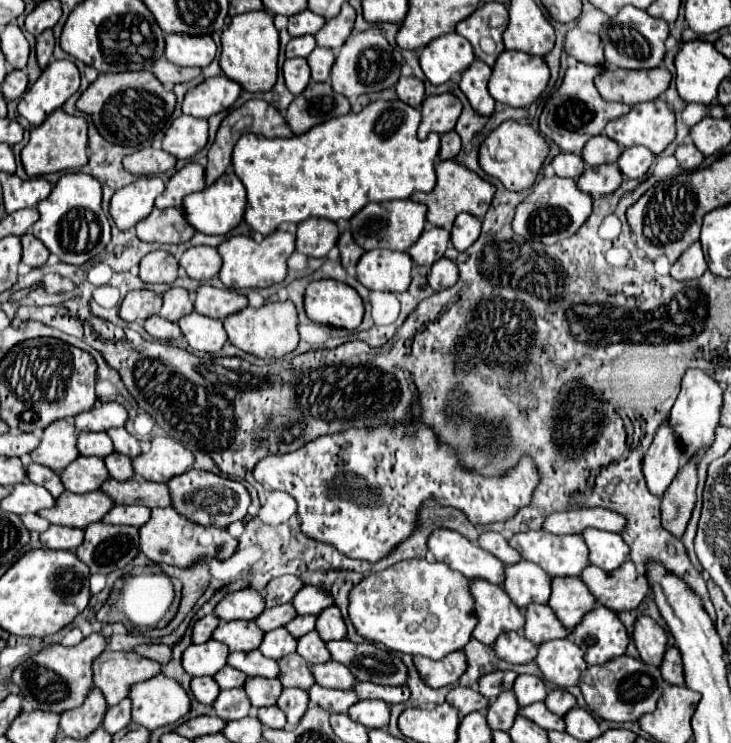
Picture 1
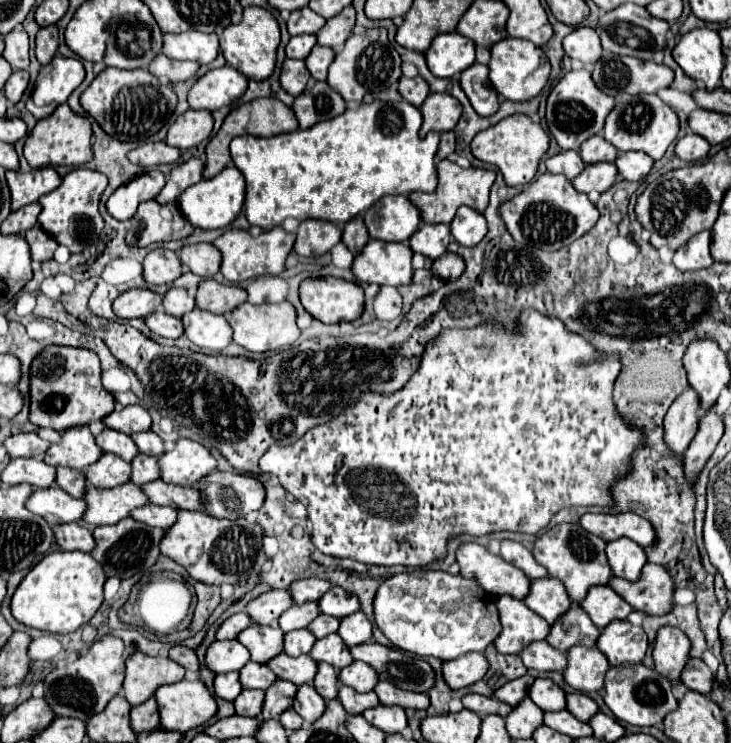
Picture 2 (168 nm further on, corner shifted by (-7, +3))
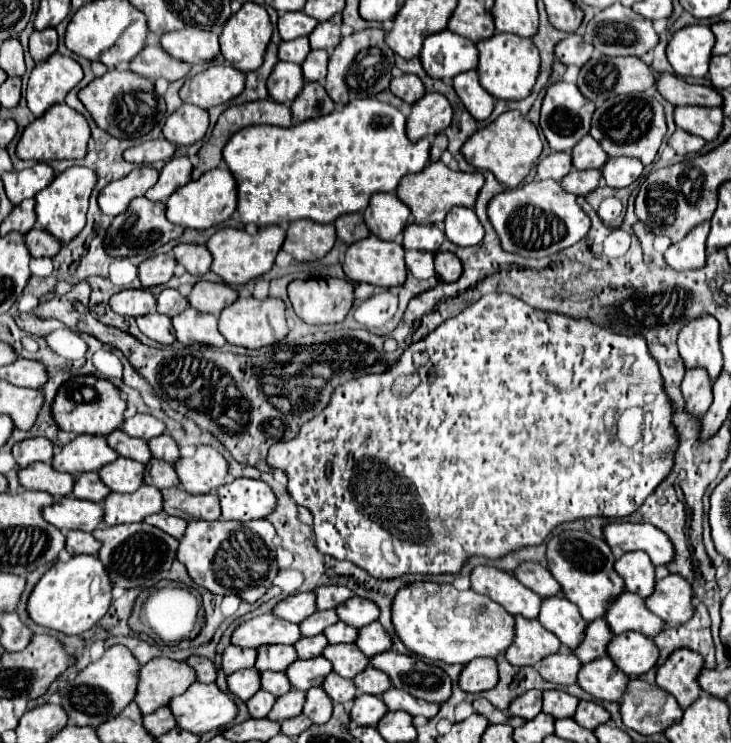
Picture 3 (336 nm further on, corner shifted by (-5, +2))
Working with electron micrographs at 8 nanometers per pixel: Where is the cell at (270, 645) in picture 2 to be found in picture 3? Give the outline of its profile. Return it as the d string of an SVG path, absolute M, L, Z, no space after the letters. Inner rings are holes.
M266 645L258 649L256 669L260 671L284 671L292 661L296 661L296 651L292 645Z

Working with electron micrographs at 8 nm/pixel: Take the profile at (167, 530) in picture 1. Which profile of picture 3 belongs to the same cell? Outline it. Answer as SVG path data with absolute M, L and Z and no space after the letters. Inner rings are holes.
M266 519L254 521L188 521L176 559L186 565L192 581L216 595L238 595L240 599L258 601L276 575L274 527Z

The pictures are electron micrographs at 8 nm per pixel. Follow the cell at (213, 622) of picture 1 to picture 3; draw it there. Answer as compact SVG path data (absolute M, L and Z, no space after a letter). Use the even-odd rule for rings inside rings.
M272 613L252 617L238 625L232 633L232 645L238 647L260 647L260 645L274 645L274 643L286 643L294 645L300 639L298 625L278 619Z

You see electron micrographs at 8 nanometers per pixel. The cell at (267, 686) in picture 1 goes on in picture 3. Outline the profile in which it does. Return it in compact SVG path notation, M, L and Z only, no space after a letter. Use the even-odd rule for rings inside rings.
M290 689L288 693L284 693L276 699L276 705L268 713L268 719L284 721L284 719L296 717L296 715L302 713L302 705L304 705L304 693L296 691L296 689Z

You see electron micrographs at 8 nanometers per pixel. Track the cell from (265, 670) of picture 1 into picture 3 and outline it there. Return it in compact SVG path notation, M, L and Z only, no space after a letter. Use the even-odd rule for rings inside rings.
M314 657L314 659L296 659L288 669L286 677L294 689L308 691L314 685L322 685L324 677L332 671L332 665L324 657Z

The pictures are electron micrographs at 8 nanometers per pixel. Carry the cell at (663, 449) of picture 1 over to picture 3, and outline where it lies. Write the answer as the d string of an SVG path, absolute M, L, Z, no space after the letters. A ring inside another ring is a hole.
M690 369L682 381L682 395L686 401L686 413L700 419L712 403L712 381L704 369Z

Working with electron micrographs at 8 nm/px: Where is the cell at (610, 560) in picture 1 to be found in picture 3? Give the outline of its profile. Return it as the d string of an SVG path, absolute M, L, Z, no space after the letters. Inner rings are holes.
M642 551L624 553L614 563L616 573L624 579L626 591L638 593L640 597L648 597L654 591L654 565L650 557Z

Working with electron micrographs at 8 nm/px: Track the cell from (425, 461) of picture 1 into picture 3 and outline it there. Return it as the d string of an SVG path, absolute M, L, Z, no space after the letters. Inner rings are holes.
M490 293L464 309L460 315L444 321L422 341L410 345L388 373L364 375L356 381L352 379L340 385L332 393L328 407L316 419L304 423L296 439L270 447L266 461L272 469L286 473L290 497L296 501L296 505L302 505L312 513L316 549L320 553L352 561L378 579L392 579L404 573L458 573L462 563L474 553L496 559L524 545L540 545L546 541L550 531L564 521L594 515L626 517L634 513L672 469L672 457L676 449L676 433L670 423L672 411L674 409L662 391L658 365L648 353L644 337L624 337L610 329L592 325L586 319L538 311L508 293ZM648 393L654 395L654 401L650 403L652 441L646 445L640 439L636 445L626 447L616 439L616 431L606 427L604 415L608 409L614 409L616 415L620 415L626 407L644 407L644 395Z

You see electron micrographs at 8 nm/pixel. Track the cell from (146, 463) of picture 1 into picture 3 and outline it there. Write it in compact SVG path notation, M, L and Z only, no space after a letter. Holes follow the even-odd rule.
M198 445L194 457L180 457L174 463L176 475L184 491L192 495L212 493L226 483L228 463L210 445Z

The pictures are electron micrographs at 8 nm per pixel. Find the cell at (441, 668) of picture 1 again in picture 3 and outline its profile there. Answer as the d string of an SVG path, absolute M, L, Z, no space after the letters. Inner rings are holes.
M476 659L464 665L458 685L466 693L480 693L486 689L492 689L498 681L498 667L494 659Z

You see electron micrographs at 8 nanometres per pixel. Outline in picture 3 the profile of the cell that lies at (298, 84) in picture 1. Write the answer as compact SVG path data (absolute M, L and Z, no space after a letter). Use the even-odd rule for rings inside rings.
M278 63L268 77L270 97L278 103L292 101L304 87L302 67L296 63Z

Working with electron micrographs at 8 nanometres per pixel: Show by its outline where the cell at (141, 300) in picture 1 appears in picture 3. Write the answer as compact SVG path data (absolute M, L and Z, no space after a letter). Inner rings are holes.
M126 289L112 295L110 307L118 315L140 317L140 315L156 313L156 297L148 289Z

